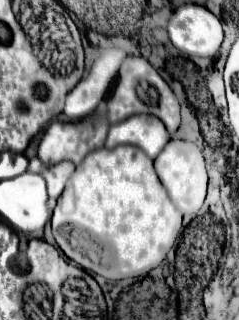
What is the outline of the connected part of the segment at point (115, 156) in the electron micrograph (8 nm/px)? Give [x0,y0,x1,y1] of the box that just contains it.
[53,145,181,279]

